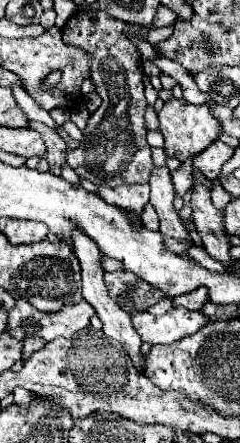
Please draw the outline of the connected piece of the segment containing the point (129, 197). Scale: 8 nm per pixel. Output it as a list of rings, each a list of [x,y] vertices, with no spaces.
[[[124,185],[120,189],[104,189],[100,187],[100,197],[104,197],[106,203],[116,205],[120,209],[128,209],[134,215],[140,215],[144,207],[148,205],[150,185]]]

